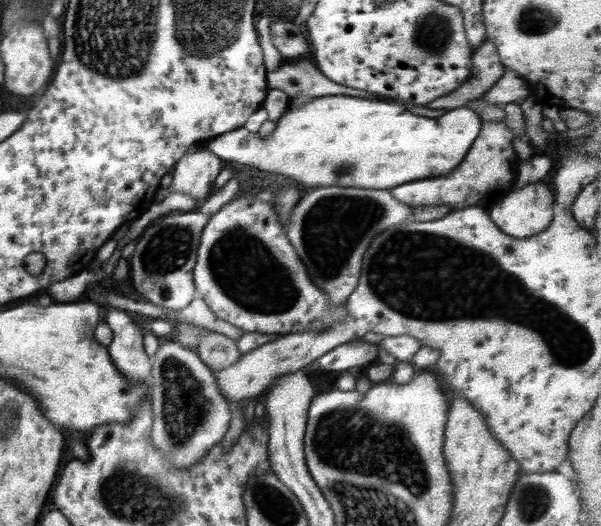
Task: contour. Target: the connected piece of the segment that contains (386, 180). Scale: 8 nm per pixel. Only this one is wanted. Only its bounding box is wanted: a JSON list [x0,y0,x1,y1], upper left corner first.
[205,95,483,189]

